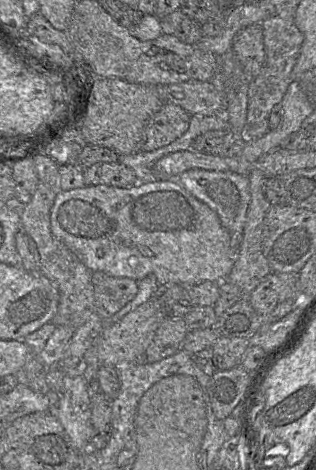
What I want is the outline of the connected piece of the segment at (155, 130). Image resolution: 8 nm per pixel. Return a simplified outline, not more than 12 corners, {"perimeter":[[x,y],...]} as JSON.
{"perimeter":[[164,103],[149,123],[142,151],[179,139],[191,115]]}

